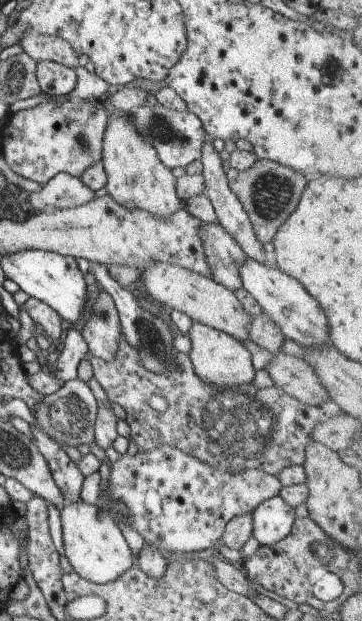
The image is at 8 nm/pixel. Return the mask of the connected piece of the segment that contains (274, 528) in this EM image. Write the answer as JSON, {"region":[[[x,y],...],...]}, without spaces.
{"region":[[[278,496],[260,503],[251,513],[252,536],[260,546],[273,545],[288,535],[295,513]]]}

